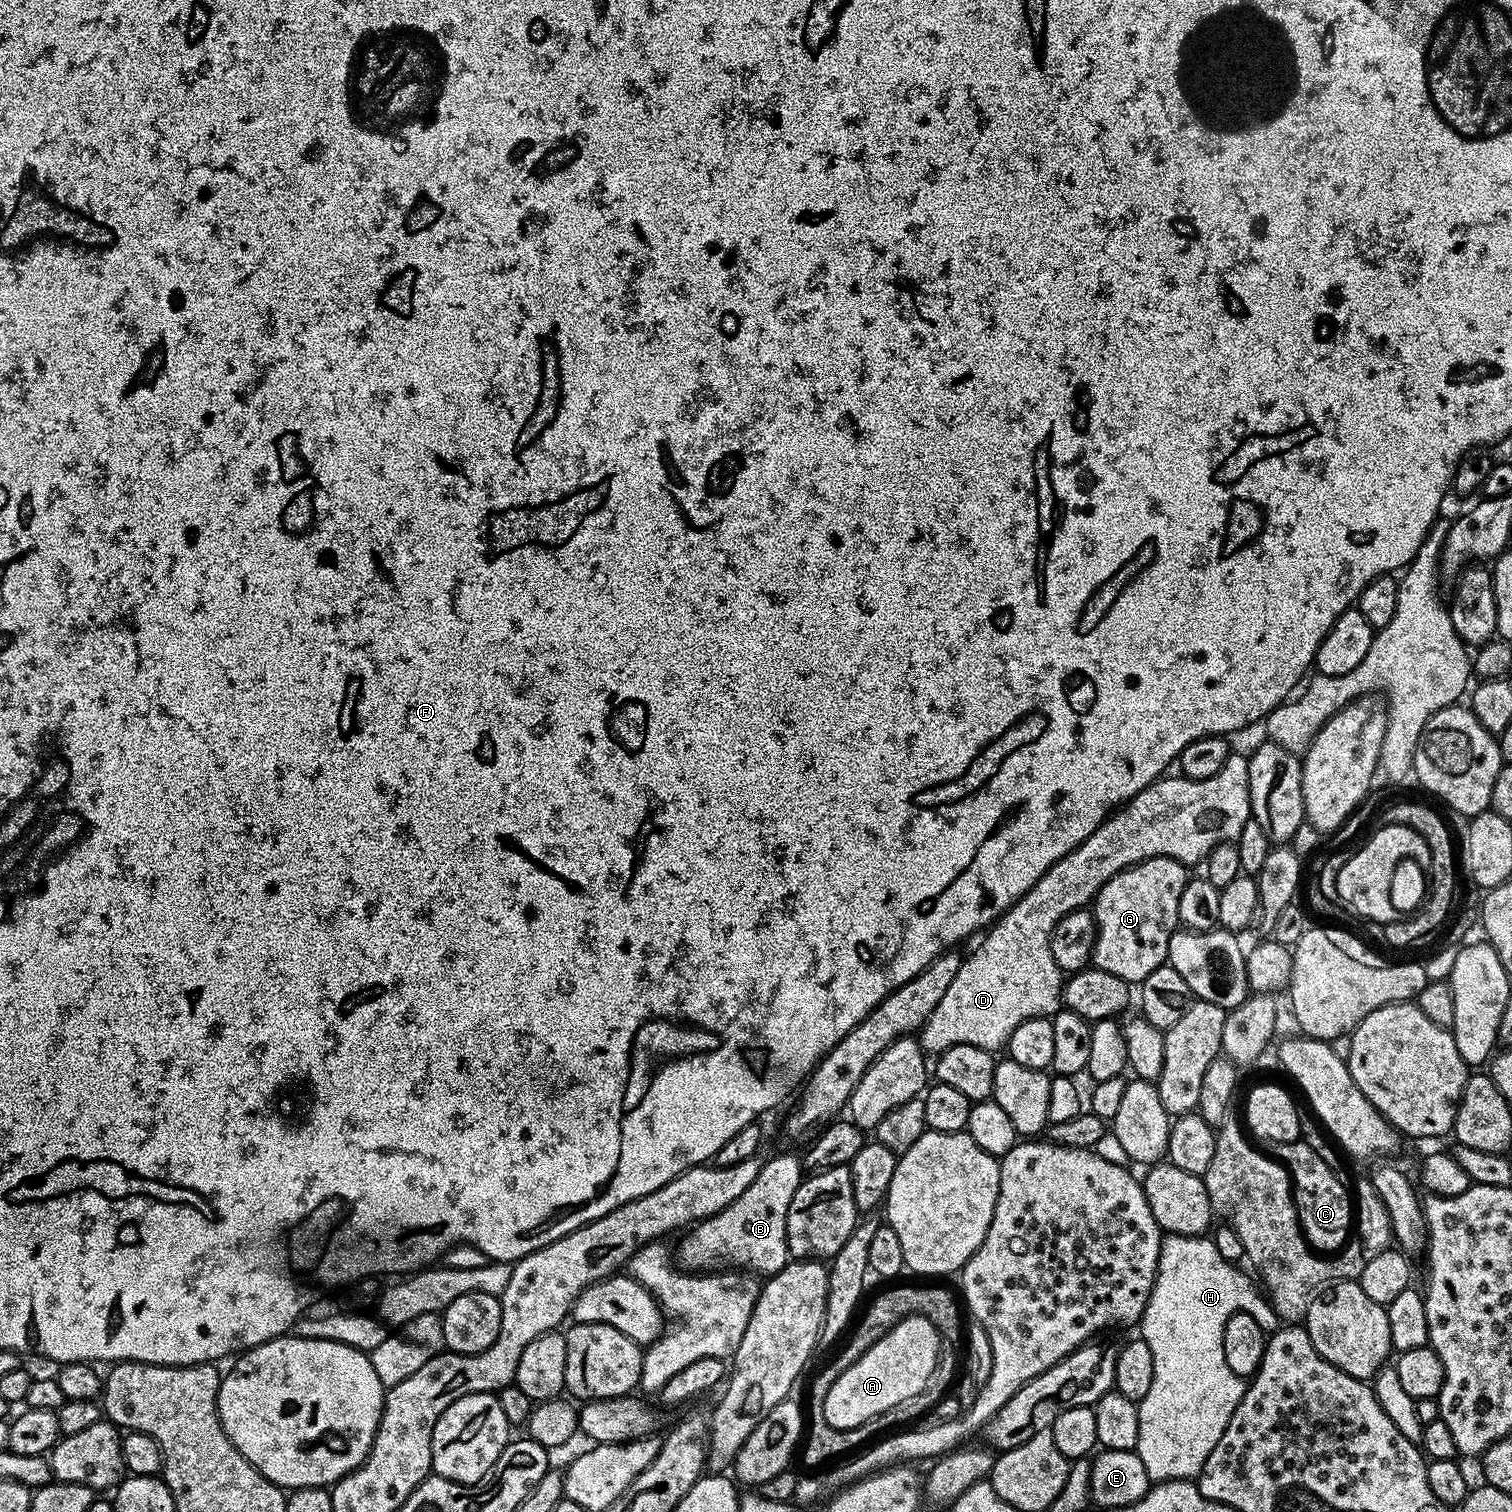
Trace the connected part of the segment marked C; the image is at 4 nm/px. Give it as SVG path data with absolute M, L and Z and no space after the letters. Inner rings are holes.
M1303 1139L1281 1144L1275 1149L1275 1159L1288 1169L1292 1182L1292 1201L1296 1204L1296 1216L1300 1219L1300 1231L1304 1239L1316 1250L1339 1249L1349 1239L1354 1228L1354 1200L1349 1189L1344 1188L1336 1172Z

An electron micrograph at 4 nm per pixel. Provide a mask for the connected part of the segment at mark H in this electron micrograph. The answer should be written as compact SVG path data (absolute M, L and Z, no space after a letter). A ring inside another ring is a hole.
M1168 1234L1160 1241L1160 1261L1156 1271L1154 1290L1150 1294L1150 1302L1146 1306L1144 1315L1138 1324L1138 1328L1144 1331L1141 1333L1146 1346L1150 1346L1150 1350L1154 1354L1154 1383L1150 1385L1146 1398L1138 1401L1138 1442L1134 1449L1138 1454L1138 1458L1142 1458L1142 1466L1146 1466L1146 1474L1149 1481L1192 1480L1199 1477L1206 1458L1210 1458L1210 1450L1214 1450L1218 1438L1222 1438L1222 1430L1226 1430L1226 1426L1230 1422L1238 1402L1244 1396L1245 1381L1238 1374L1234 1374L1234 1370L1230 1370L1230 1366L1226 1366L1226 1354L1222 1350L1222 1338L1224 1337L1226 1322L1229 1318L1236 1312L1245 1312L1261 1322L1275 1321L1277 1319L1276 1311L1272 1309L1267 1295L1257 1287L1253 1277L1251 1275L1248 1277L1246 1273L1239 1272L1236 1268L1239 1267L1233 1261L1222 1258L1222 1254L1218 1254L1215 1239L1205 1238L1204 1236L1174 1236Z

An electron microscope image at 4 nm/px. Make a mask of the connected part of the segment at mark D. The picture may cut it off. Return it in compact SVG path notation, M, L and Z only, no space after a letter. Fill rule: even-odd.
M1233 754L1229 756L1226 766L1222 766L1222 770L1214 774L1214 778L1205 780L1189 780L1180 774L1157 779L1155 784L1142 789L1134 799L1115 809L1098 826L1098 830L1094 830L1090 838L1086 838L1086 842L1054 862L1054 866L1050 866L1050 870L1046 870L1046 874L1042 874L1042 878L1034 882L1030 891L983 933L984 941L969 956L965 955L961 959L958 974L954 974L950 986L946 986L942 1002L934 1006L934 1014L930 1014L919 1033L920 1047L925 1053L941 1054L955 1044L969 1044L989 1050L1003 1049L1010 1034L1021 1022L1031 1016L1055 1013L1062 996L1062 973L1050 954L1050 937L1056 923L1066 914L1081 911L1085 906L1091 905L1102 886L1110 882L1114 874L1131 864L1155 856L1165 856L1174 858L1185 866L1193 866L1192 864L1199 860L1201 863L1207 858L1214 846L1239 841L1244 827L1252 820L1248 793L1248 759L1247 755Z

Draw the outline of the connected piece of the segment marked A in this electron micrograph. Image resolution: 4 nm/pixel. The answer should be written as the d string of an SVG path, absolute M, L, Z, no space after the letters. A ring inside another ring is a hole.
M914 1314L895 1324L885 1336L874 1342L874 1346L870 1346L870 1350L866 1350L866 1354L862 1354L862 1358L858 1358L858 1362L854 1362L854 1366L850 1366L840 1375L834 1386L830 1386L830 1394L826 1394L824 1403L826 1422L830 1422L830 1426L838 1430L850 1430L875 1421L875 1416L880 1416L891 1408L899 1409L906 1402L906 1398L914 1398L914 1394L918 1394L918 1390L922 1390L922 1386L926 1386L926 1382L937 1375L936 1363L940 1360L940 1344L942 1345L940 1333L925 1316Z

